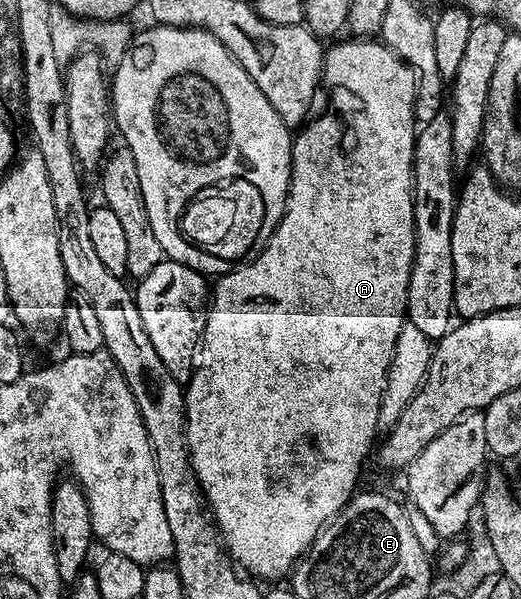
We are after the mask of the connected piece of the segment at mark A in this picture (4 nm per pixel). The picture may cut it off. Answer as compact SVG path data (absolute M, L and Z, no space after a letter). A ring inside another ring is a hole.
M372 38L347 39L333 48L329 47L324 53L322 84L325 89L328 87L332 112L317 120L309 119L295 133L292 141L292 177L288 183L284 216L277 222L268 245L253 260L232 272L223 273L215 281L210 292L204 333L200 336L192 363L192 377L184 388L184 437L188 443L188 458L204 492L210 515L233 560L245 573L261 581L276 582L279 576L287 577L324 525L347 506L357 491L360 463L367 458L372 439L378 435L378 410L382 407L380 395L386 386L394 342L398 340L408 311L406 298L410 266L414 262L412 163L418 131L416 76L383 42Z

